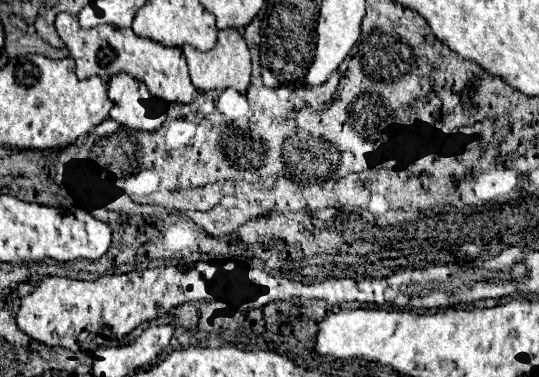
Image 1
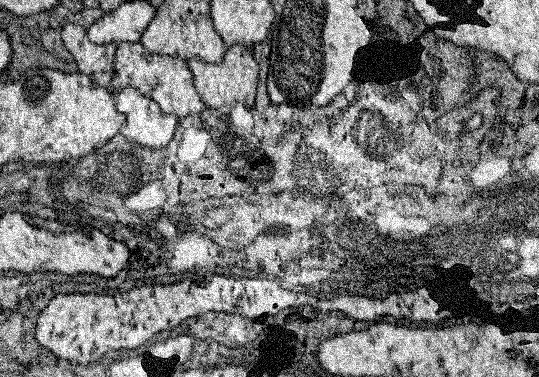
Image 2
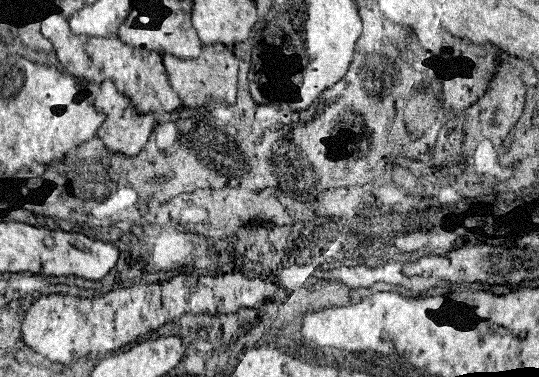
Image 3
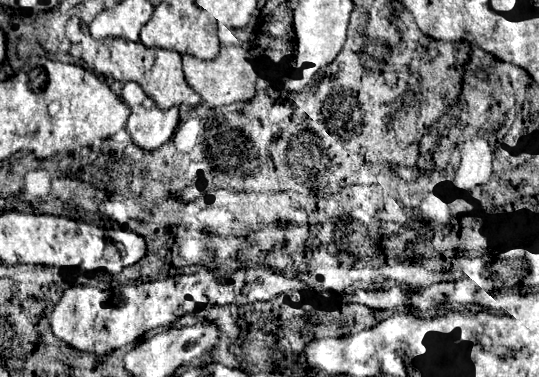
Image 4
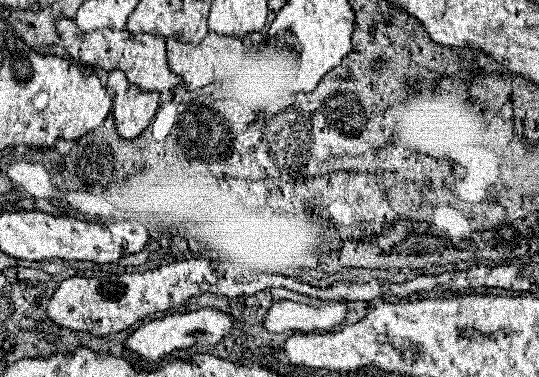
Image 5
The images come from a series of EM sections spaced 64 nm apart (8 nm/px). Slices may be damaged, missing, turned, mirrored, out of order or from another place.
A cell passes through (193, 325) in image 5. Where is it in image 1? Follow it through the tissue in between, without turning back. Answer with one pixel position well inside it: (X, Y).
(114, 363)

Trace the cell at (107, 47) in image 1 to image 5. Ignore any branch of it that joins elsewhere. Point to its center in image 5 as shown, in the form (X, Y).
(142, 56)

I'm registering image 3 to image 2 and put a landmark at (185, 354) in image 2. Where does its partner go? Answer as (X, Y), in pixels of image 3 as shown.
(165, 359)

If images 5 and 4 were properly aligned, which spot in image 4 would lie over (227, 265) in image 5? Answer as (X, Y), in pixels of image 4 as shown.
(237, 274)

